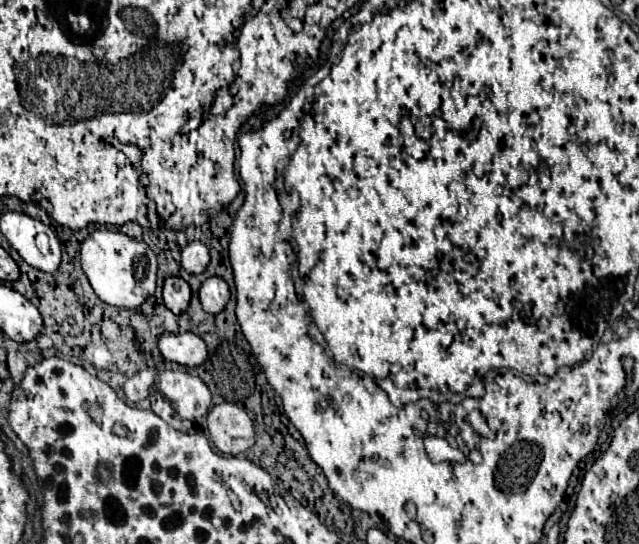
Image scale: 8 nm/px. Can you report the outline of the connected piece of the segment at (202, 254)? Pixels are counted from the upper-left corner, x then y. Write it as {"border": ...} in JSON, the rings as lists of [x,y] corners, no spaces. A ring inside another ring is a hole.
{"border":[[[190,242],[182,250],[182,268],[190,274],[202,274],[210,264],[210,252],[202,242]]]}

